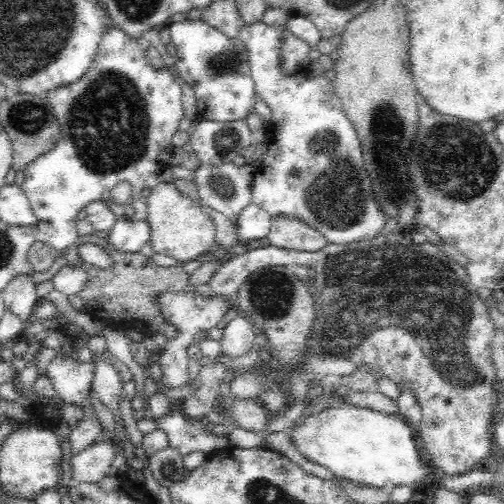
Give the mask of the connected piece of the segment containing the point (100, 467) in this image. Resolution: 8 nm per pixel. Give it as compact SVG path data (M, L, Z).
M112 436L84 448L71 458L72 483L95 483L113 473L111 464L116 454Z

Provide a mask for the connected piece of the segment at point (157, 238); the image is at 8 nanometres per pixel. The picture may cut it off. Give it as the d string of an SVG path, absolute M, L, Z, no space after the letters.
M160 181L147 197L147 210L147 221L151 230L149 243L156 254L168 255L174 258L178 264L183 264L206 254L213 246L216 229L212 218L202 212L198 202L191 200L181 191L178 191L174 183Z

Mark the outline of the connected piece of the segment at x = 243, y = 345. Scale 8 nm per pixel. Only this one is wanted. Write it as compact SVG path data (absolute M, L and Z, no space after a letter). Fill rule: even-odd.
M237 314L220 333L222 356L240 358L257 344L254 326L246 317Z

